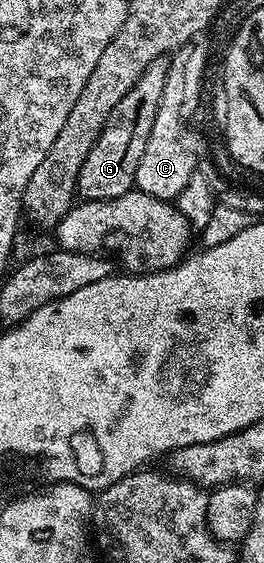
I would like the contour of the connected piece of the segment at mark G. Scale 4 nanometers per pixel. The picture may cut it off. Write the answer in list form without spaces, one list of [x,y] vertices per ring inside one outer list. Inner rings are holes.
[[[167,56],[154,59],[134,83],[133,89],[127,91],[114,111],[111,111],[95,147],[86,156],[86,161],[78,172],[76,192],[83,200],[118,199],[118,195],[126,195],[135,186],[138,163],[142,159],[142,151],[146,151],[146,139],[150,139],[150,127],[154,127],[158,103],[162,103],[162,87],[166,87],[167,70]]]

